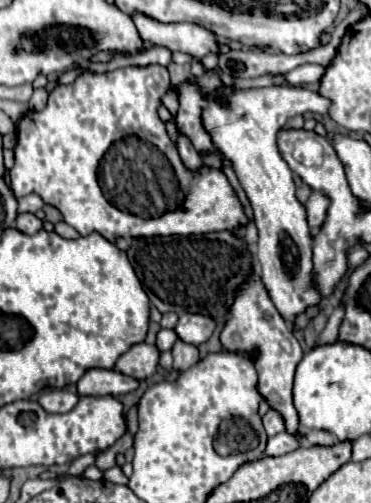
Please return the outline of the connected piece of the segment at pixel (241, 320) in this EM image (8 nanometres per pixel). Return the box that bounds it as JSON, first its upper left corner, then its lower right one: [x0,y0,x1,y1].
[221,274,303,432]

